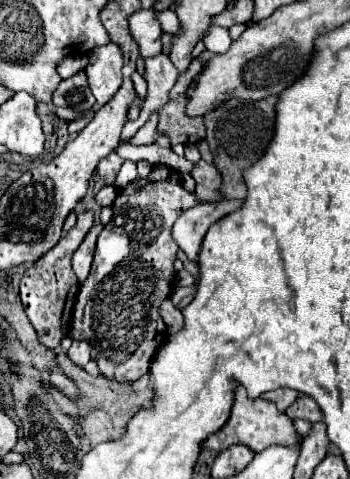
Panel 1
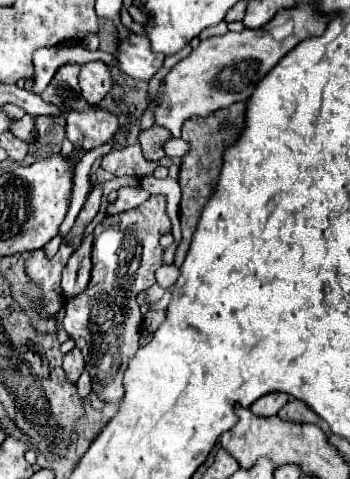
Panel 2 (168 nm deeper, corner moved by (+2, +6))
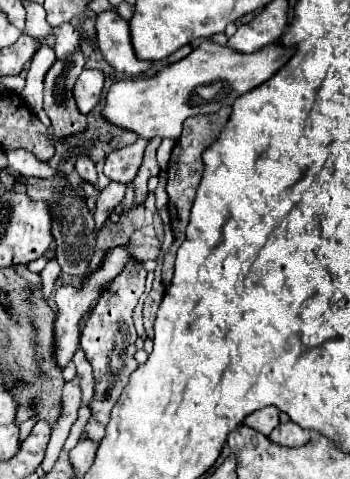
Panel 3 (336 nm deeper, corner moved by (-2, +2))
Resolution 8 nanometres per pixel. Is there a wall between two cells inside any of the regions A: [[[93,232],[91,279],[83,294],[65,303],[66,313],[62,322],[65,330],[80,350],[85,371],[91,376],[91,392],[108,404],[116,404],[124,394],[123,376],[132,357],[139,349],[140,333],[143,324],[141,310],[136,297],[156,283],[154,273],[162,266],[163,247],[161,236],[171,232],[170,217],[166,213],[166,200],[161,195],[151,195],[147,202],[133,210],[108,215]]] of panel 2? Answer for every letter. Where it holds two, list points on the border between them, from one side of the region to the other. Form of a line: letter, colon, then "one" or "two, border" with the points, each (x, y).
A: one

